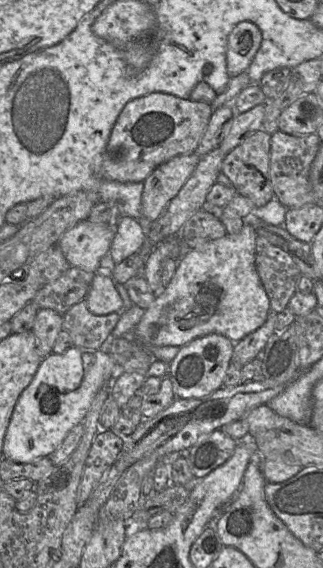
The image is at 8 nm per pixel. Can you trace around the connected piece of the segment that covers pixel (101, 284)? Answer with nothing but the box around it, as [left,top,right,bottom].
[85,273,123,315]

